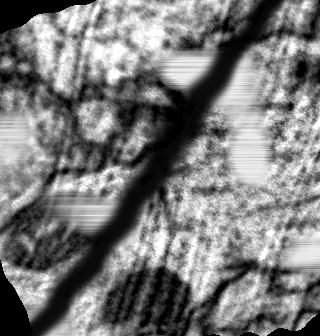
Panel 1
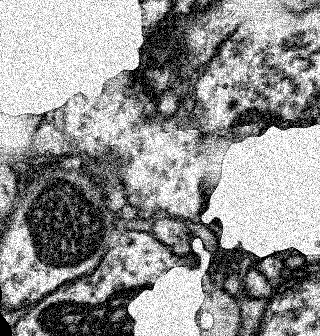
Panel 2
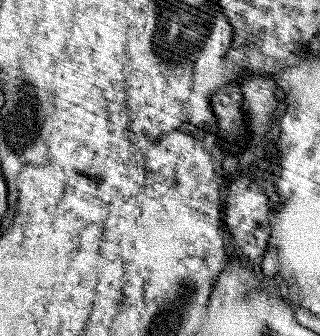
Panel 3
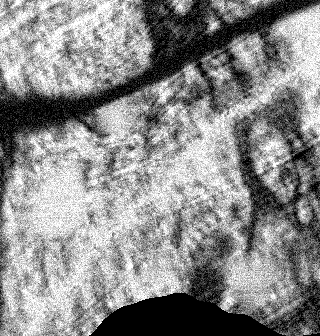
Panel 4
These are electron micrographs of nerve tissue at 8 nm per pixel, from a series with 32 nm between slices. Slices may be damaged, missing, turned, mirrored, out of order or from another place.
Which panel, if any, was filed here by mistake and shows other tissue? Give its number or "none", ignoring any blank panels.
2

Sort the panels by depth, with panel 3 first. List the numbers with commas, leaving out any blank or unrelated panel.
3, 4, 1

